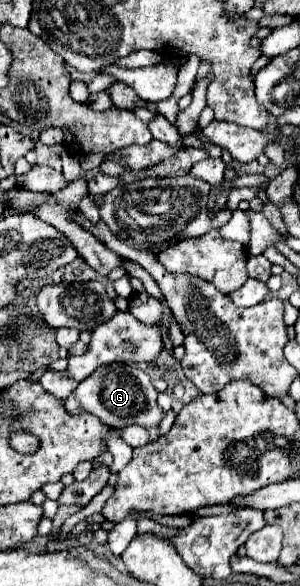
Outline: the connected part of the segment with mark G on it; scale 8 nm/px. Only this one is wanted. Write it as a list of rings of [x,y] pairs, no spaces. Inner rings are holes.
[[[108,364],[104,368],[98,368],[92,376],[88,376],[88,380],[82,380],[78,388],[64,400],[64,406],[72,414],[96,414],[100,422],[104,422],[108,428],[122,430],[130,424],[152,428],[158,426],[160,420],[166,416],[166,412],[158,406],[156,398],[158,392],[144,370],[130,364]]]

